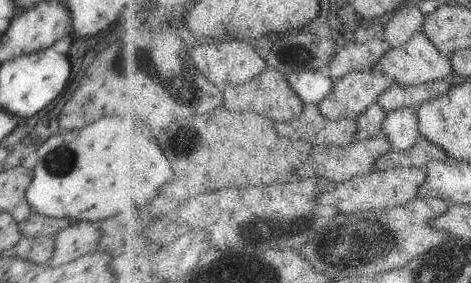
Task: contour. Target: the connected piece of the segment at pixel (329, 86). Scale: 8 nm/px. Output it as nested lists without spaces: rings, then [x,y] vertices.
[[[306,70],[294,72],[290,76],[292,87],[299,93],[306,105],[320,105],[328,96],[333,94],[336,82],[327,70]]]

